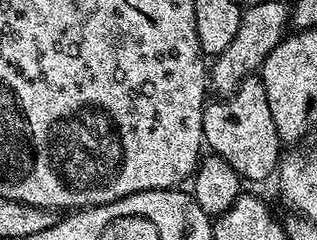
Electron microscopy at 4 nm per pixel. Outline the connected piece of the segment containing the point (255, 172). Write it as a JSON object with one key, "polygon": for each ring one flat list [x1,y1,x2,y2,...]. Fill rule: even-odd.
{"polygon":[[259,75,244,79,227,98,216,98,205,103,202,130,204,143,215,155,221,156,240,175,241,181,268,180,277,175,282,155,282,141,270,114,266,86]]}

